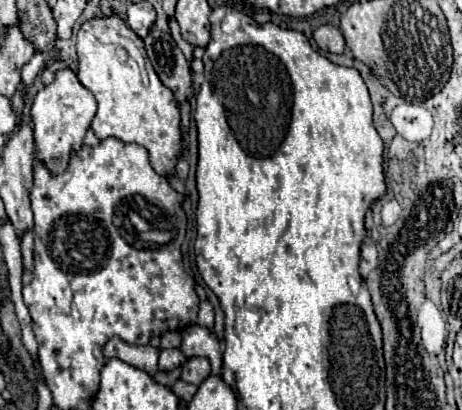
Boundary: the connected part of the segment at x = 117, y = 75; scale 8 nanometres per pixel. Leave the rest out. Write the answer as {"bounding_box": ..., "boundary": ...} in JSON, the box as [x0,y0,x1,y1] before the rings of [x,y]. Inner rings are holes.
{"bounding_box":[76,16,182,176],"boundary":[[[118,16],[110,18],[96,18],[88,20],[80,26],[78,30],[78,40],[76,40],[76,50],[78,50],[78,80],[88,88],[96,102],[98,102],[98,112],[92,120],[92,130],[98,140],[106,138],[118,138],[122,142],[134,142],[138,146],[144,146],[150,154],[150,162],[154,170],[160,176],[174,176],[176,174],[176,162],[182,156],[182,128],[180,128],[180,106],[172,94],[170,88],[166,88],[158,74],[154,72],[142,40],[122,22]]]}

